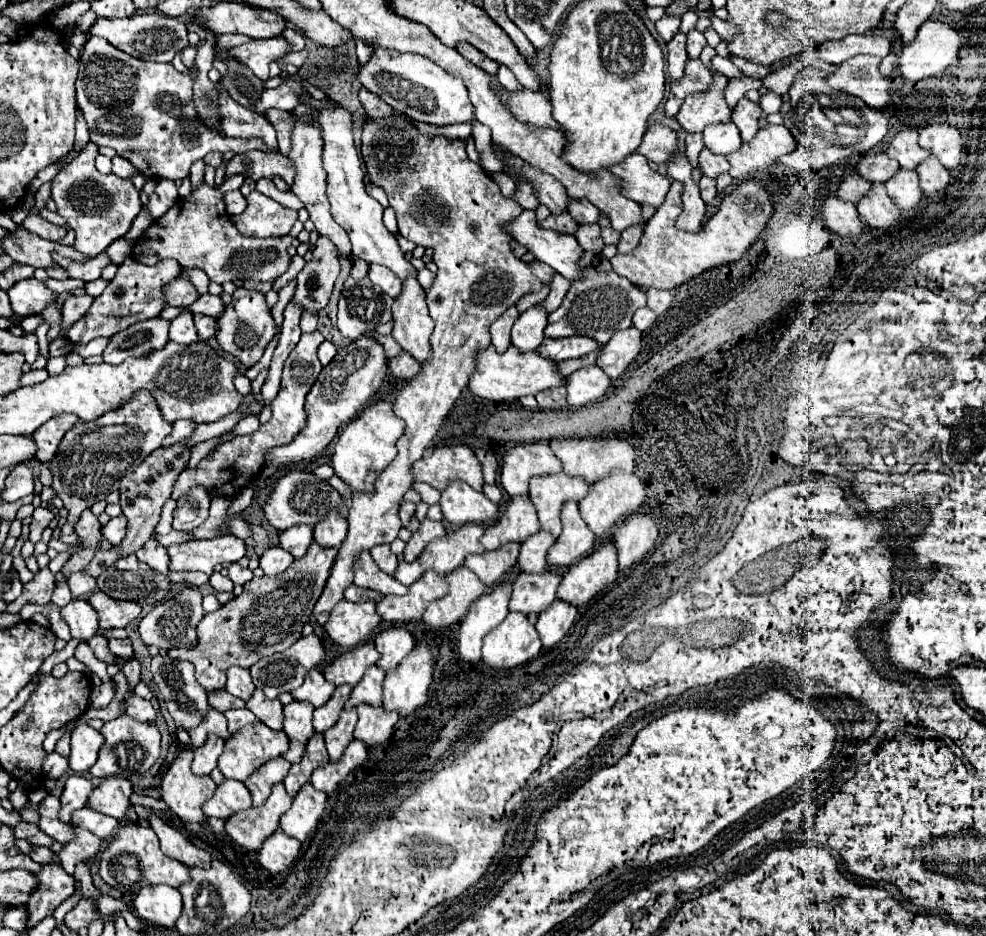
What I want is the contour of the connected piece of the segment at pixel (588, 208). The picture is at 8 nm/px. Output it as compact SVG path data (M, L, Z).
M570 198L568 212L578 224L594 224L598 222L600 216L600 210L594 208L594 204L590 204L588 200L574 200L574 198Z

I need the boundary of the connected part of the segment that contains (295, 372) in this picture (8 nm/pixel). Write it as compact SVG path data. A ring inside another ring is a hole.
M318 330L300 336L300 342L296 344L296 348L290 352L290 356L284 362L282 388L280 388L280 394L276 396L276 400L272 400L272 404L270 404L270 408L272 408L270 422L260 426L254 434L246 434L246 436L234 438L232 442L226 442L226 444L218 446L204 460L200 460L196 470L190 472L190 468L186 468L174 484L174 492L172 492L174 500L178 500L182 494L186 494L192 486L198 486L198 484L202 484L210 492L210 496L228 496L228 498L232 498L236 494L236 490L244 488L250 482L250 476L256 476L262 470L264 456L270 448L288 444L304 428L304 424L306 424L304 398L310 392L316 376L322 370L322 364L316 356L316 350L322 342L324 342L324 336Z

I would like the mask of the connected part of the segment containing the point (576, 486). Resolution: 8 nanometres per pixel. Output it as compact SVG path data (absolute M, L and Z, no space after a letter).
M556 472L550 476L534 476L530 480L530 498L538 510L540 526L554 536L560 534L560 510L566 500L582 500L588 492L586 480L582 476L568 476Z

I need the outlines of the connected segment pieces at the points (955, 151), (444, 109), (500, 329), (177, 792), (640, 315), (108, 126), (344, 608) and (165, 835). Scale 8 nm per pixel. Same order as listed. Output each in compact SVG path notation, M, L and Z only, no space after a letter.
M928 124L920 130L920 146L928 148L948 170L962 162L960 130L950 124Z
M376 48L366 64L356 66L356 78L362 88L376 94L396 112L406 114L412 120L434 126L448 126L470 122L474 118L474 106L462 80L452 78L448 72L420 54L402 54L388 48Z
M516 306L514 308L508 308L498 320L494 320L494 324L490 326L490 334L492 334L492 344L496 346L498 352L504 352L508 346L510 346L510 330L512 330L512 324L516 322L518 318L518 310Z
M178 750L176 760L162 778L160 794L170 810L186 822L188 830L208 832L206 826L200 826L200 820L204 818L202 804L214 794L216 784L210 776L194 776L190 764L192 750Z
M640 308L640 310L634 314L632 324L634 324L638 330L646 330L646 328L650 328L650 326L654 324L654 320L656 320L656 314L654 314L650 308Z
M96 36L86 42L84 54L80 58L80 70L76 80L76 102L88 124L92 144L114 148L118 156L126 158L146 178L178 180L184 178L184 174L188 174L194 160L204 158L208 152L232 150L234 154L242 154L240 148L242 140L230 140L220 132L210 132L210 128L206 128L206 124L198 120L198 112L194 112L192 86L194 84L190 76L178 72L172 64L158 64L134 58Z
M342 598L332 608L324 630L336 644L354 648L370 640L370 634L380 624L380 620L382 618L376 614L374 602L348 602L346 598Z
M150 812L148 822L150 822L152 830L156 832L156 836L160 840L160 848L166 856L170 856L186 866L202 866L202 868L210 866L210 854L204 852L202 848L198 848L186 834L182 834L176 828L162 822L154 812Z

